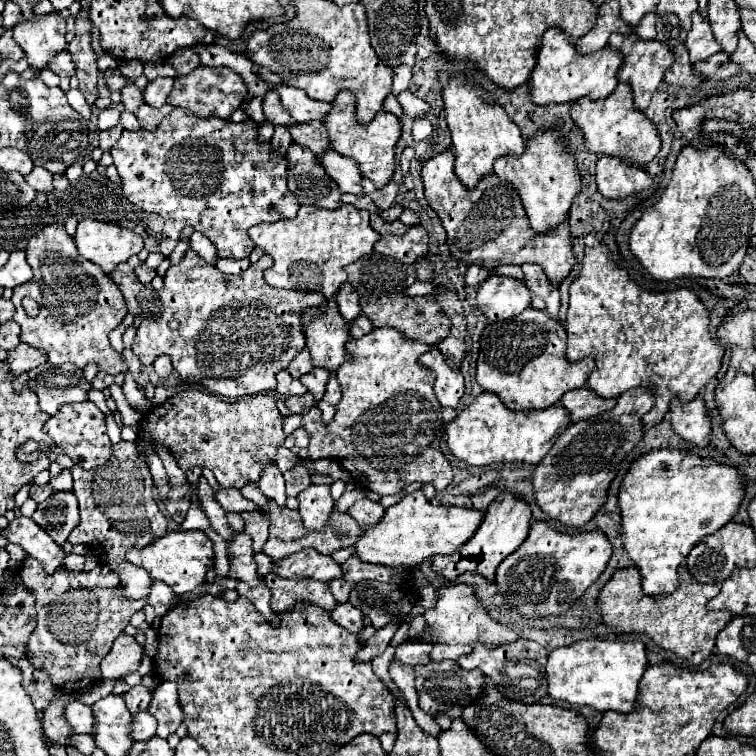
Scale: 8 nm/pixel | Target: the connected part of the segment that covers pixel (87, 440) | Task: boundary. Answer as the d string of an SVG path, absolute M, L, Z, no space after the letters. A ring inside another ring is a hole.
M72 403L68 407L62 407L62 411L58 411L54 417L48 419L48 423L44 425L44 431L48 435L52 435L52 439L56 441L58 447L64 449L64 453L68 457L72 457L74 463L78 463L84 471L102 467L110 455L112 455L112 445L110 439L106 435L106 419L104 413L92 403Z

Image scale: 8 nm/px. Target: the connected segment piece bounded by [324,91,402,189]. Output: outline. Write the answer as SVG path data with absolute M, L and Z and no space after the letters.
M342 91L340 95L336 95L332 105L334 105L332 111L324 119L324 127L330 133L330 147L344 157L356 159L362 175L366 179L370 179L378 189L384 187L396 171L394 149L396 149L396 143L402 135L400 119L392 113L380 113L380 115L376 115L376 119L372 123L360 125L356 121L356 97L352 91Z

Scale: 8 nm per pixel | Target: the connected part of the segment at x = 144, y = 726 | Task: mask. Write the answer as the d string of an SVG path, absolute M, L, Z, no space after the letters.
M148 711L136 713L134 723L132 723L132 737L136 741L142 741L142 739L148 741L154 735L156 735L156 719Z

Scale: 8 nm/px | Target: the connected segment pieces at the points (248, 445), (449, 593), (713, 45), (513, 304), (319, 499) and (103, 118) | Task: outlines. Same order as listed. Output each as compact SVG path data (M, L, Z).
M188 389L176 393L162 405L154 405L146 409L140 419L138 437L142 443L148 443L152 451L156 451L158 447L168 449L176 457L176 463L182 471L188 471L192 467L208 467L222 487L234 487L242 491L246 483L260 481L264 467L268 467L268 463L276 463L276 449L284 445L286 433L282 429L282 415L276 407L276 397L270 393L254 395L254 397L250 395L234 403L226 403L224 399L212 393Z
M448 585L438 589L438 603L434 609L428 609L424 613L428 625L424 629L424 639L434 643L462 643L462 645L486 645L486 647L502 647L508 643L514 643L520 639L520 633L516 633L510 627L498 625L486 611L486 607L474 597L474 589L470 585Z
M696 11L696 15L692 15L692 31L686 37L686 47L690 51L692 63L708 59L710 55L722 51L720 43L714 39L708 19L704 19L698 11Z
M492 275L488 277L478 289L478 305L480 311L490 321L504 321L510 317L520 315L524 309L530 307L532 295L524 281Z
M310 485L308 489L298 493L300 499L300 515L304 519L304 527L310 531L324 529L330 513L332 513L332 495L328 485Z
M108 107L108 109L100 111L98 127L100 127L100 129L110 129L110 127L114 127L118 121L120 121L120 109L116 109L116 107Z

